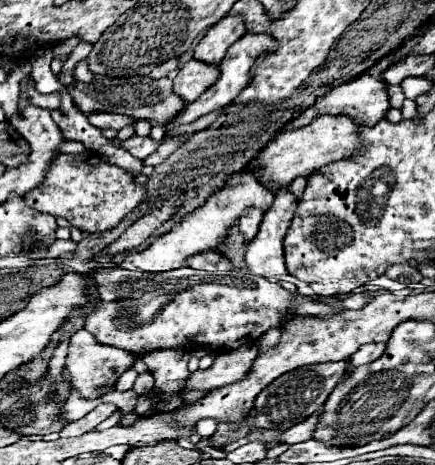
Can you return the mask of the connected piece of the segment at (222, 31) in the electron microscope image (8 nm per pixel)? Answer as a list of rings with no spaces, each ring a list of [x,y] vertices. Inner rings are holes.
[[[224,17],[216,25],[208,29],[208,33],[200,39],[194,49],[194,59],[204,61],[208,65],[220,65],[228,47],[238,41],[246,33],[244,21],[238,17]]]

